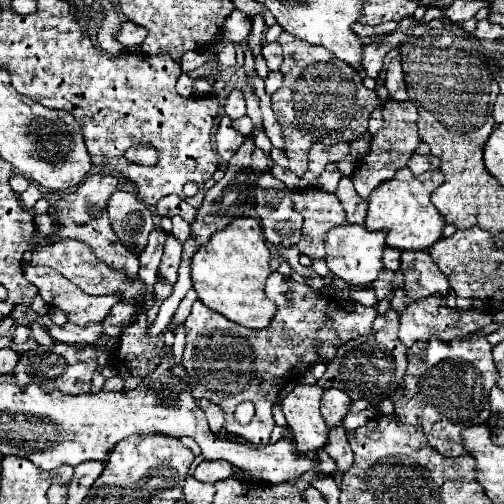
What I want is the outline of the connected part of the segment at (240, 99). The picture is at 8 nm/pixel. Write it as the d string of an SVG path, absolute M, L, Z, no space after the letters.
M233 90L227 98L225 98L225 104L223 104L223 110L229 118L241 118L245 116L245 96L241 90Z

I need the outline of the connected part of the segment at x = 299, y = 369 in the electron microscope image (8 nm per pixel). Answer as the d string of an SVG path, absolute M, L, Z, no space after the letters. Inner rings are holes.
M273 272L269 276L267 296L283 298L283 304L277 308L275 318L265 330L243 328L219 312L207 308L201 300L193 304L191 314L185 320L187 344L183 366L187 370L187 384L225 384L225 388L213 400L219 408L225 408L225 430L251 444L267 444L271 430L275 428L271 408L277 400L279 388L283 386L275 382L281 378L283 382L291 382L317 362L327 364L331 358L335 358L335 350L343 342L375 334L371 324L377 316L375 308L365 308L361 304L345 310L341 302L337 302L337 298L329 298L325 290L313 290L307 284L299 284L291 278L281 276L279 272ZM245 400L251 400L257 408L255 418L249 422L249 426L241 426L233 418L237 404Z

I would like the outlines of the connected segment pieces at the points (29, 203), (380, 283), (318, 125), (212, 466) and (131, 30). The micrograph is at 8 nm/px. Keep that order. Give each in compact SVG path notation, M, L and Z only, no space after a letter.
M31 184L23 194L21 194L21 200L23 200L23 204L25 204L25 208L33 208L35 206L35 202L41 198L41 192L39 192L39 188L35 186L35 184Z
M381 270L381 274L379 274L379 278L371 284L371 288L375 290L375 294L379 296L379 298L385 298L393 288L391 288L391 278L395 276L395 272L391 272L391 270Z
M281 32L277 42L283 46L283 64L279 68L283 84L271 96L271 108L283 128L289 168L297 176L303 176L313 142L319 140L331 146L341 140L357 140L367 132L371 112L383 104L379 104L375 90L367 90L363 86L359 72L355 72L349 64L339 62L327 48L307 44L287 32Z
M203 460L195 470L195 480L215 484L219 480L227 480L233 472L233 466L225 460Z
M125 20L121 24L121 32L117 36L117 40L125 46L125 48L131 48L131 46L139 46L143 40L145 40L145 28L143 26L137 26L129 20Z

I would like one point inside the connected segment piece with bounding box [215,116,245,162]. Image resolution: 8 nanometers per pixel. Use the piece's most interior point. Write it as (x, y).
(228, 139)

